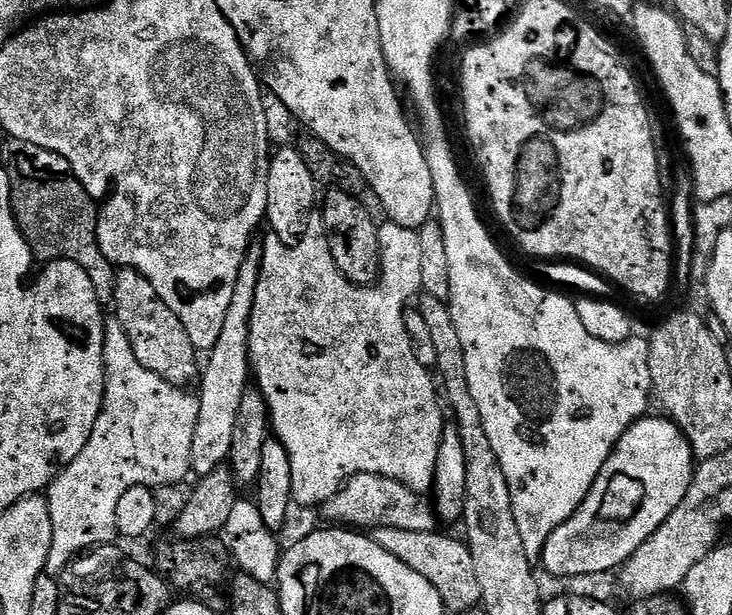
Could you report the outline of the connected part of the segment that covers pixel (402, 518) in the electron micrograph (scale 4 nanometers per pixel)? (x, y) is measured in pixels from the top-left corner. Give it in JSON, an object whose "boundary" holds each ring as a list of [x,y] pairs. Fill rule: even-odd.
{"boundary":[[[351,476],[340,486],[331,498],[322,505],[324,516],[333,520],[333,525],[347,526],[352,530],[375,530],[393,528],[394,530],[414,530],[415,532],[433,531],[434,516],[424,509],[418,496],[408,487],[395,481],[385,480],[382,476]]]}

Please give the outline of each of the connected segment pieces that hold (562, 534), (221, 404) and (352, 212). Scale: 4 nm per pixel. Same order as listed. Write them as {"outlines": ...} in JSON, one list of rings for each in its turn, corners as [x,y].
{"outlines":[[[[645,415],[631,424],[616,441],[590,490],[576,513],[562,522],[548,537],[548,572],[552,576],[596,576],[599,572],[619,569],[656,533],[664,519],[684,499],[686,485],[694,471],[694,457],[680,430],[667,418]]],[[[238,347],[232,348],[224,356],[216,352],[208,360],[205,372],[212,376],[204,382],[204,388],[200,392],[198,400],[200,417],[198,425],[193,430],[192,455],[190,457],[191,471],[197,472],[197,477],[203,478],[217,471],[229,459],[231,454],[231,438],[234,436],[234,428],[241,415],[242,404],[240,399],[244,396],[244,374],[246,378],[246,358]]],[[[332,192],[324,200],[324,209],[320,216],[324,219],[324,228],[328,231],[328,240],[326,247],[330,253],[331,259],[338,267],[339,275],[343,276],[349,284],[371,285],[377,279],[378,269],[380,267],[380,246],[379,234],[377,232],[377,221],[372,221],[372,216],[355,200],[352,196],[347,196],[344,192]]]]}

